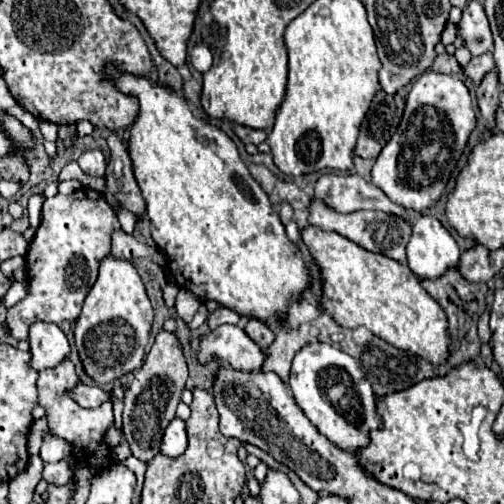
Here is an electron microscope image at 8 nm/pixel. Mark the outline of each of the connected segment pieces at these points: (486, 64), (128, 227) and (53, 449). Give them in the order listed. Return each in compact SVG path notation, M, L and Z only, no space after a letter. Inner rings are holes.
M485 52L481 56L473 56L471 62L467 66L463 66L463 72L469 80L473 80L473 84L479 84L481 78L495 68L495 62L493 62L493 54L491 52Z
M120 207L117 211L117 217L121 224L121 228L127 234L132 234L137 222L135 215L127 209Z
M49 430L43 434L43 444L41 444L43 462L59 462L69 454L71 454L69 442L65 442L63 438L59 438L57 434L53 434Z

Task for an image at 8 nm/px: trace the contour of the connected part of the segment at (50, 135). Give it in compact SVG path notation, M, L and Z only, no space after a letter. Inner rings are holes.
M41 120L41 122L39 122L39 130L41 130L41 134L43 134L45 140L49 140L49 142L57 142L57 126L55 126L53 122L45 122L45 120Z

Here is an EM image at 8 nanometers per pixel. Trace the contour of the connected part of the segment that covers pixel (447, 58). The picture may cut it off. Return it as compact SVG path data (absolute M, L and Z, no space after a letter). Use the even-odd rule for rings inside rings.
M439 54L437 58L435 58L435 62L433 62L433 70L435 72L443 72L443 74L459 74L461 72L461 66L459 66L459 62L455 60L455 56L451 56L451 54Z

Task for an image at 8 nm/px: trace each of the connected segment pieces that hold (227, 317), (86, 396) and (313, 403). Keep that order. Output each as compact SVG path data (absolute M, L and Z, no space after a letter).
M219 308L219 310L211 312L207 318L207 324L211 330L215 330L223 324L237 324L237 322L239 322L239 316L233 314L233 310L229 310L229 308Z
M77 384L67 394L83 408L97 408L107 400L107 394L99 386L87 386L87 384Z
M307 344L293 358L289 386L303 414L329 442L345 452L357 452L371 444L371 432L381 430L383 422L377 412L377 396L365 378L361 366L349 354L331 344Z

